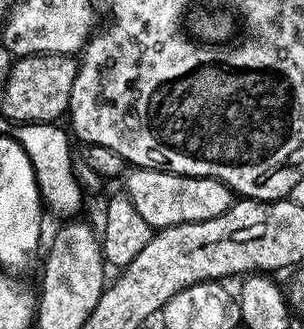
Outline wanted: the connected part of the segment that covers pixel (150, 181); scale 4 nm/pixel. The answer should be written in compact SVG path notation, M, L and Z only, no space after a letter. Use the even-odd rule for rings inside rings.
M132 168L127 171L126 193L143 220L153 228L177 226L222 216L234 201L232 189L217 178L191 178L185 174L168 174L165 170Z

